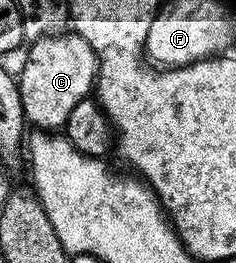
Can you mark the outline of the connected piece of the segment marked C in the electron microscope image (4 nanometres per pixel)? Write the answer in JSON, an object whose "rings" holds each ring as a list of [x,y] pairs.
{"rings":[[[67,31],[45,37],[29,46],[30,54],[16,80],[27,122],[38,131],[58,131],[72,115],[76,103],[91,96],[98,75],[98,56],[94,48],[78,33]]]}

